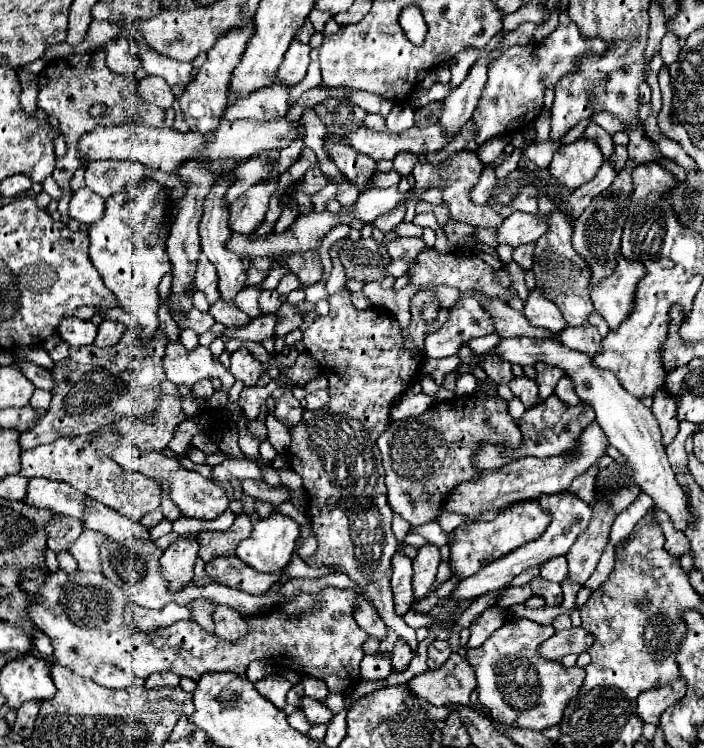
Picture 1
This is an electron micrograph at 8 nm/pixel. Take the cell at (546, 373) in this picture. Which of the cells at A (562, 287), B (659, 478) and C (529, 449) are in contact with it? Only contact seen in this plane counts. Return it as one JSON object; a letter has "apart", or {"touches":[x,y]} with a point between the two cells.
{"A":"apart","B":{"touches":[552,365]},"C":{"touches":[547,397]}}

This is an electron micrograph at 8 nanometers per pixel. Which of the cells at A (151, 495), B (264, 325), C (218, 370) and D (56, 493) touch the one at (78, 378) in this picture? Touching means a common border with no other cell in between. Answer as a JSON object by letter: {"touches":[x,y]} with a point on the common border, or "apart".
{"A":{"touches":[52,441]},"B":"apart","C":{"touches":[162,361]},"D":"apart"}

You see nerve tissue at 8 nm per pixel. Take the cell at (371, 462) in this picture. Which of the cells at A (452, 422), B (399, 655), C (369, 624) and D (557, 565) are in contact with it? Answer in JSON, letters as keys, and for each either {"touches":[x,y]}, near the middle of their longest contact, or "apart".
{"A":{"touches":[384,468]},"B":{"touches":[407,643]},"C":{"touches":[375,609]},"D":"apart"}

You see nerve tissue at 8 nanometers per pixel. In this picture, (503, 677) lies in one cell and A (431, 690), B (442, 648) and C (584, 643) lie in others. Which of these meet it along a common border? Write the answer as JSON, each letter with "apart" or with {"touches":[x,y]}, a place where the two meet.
{"A":{"touches":[474,670]},"B":"apart","C":{"touches":[539,646]}}

